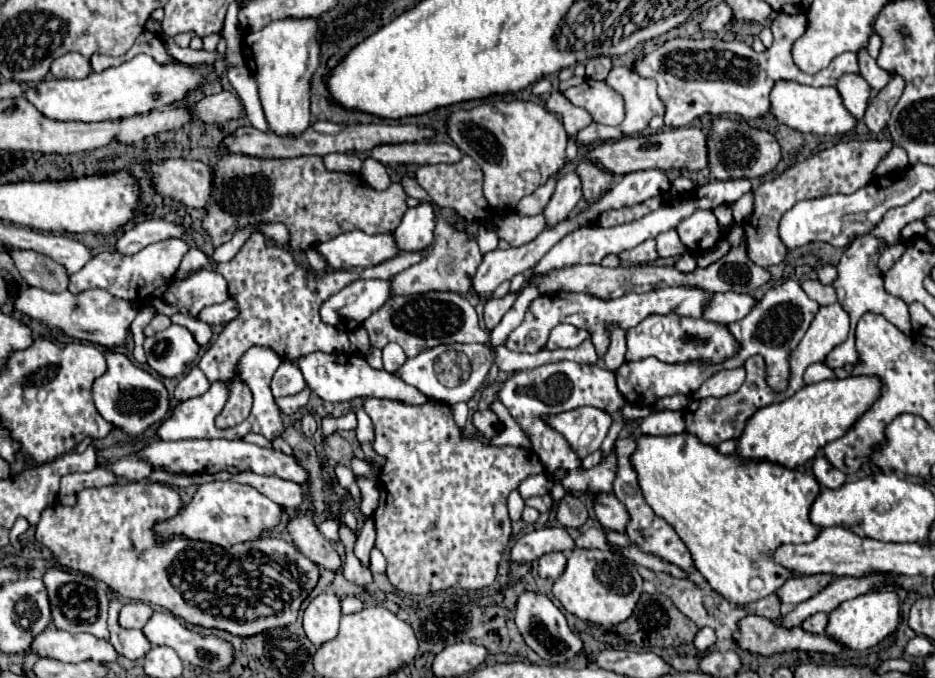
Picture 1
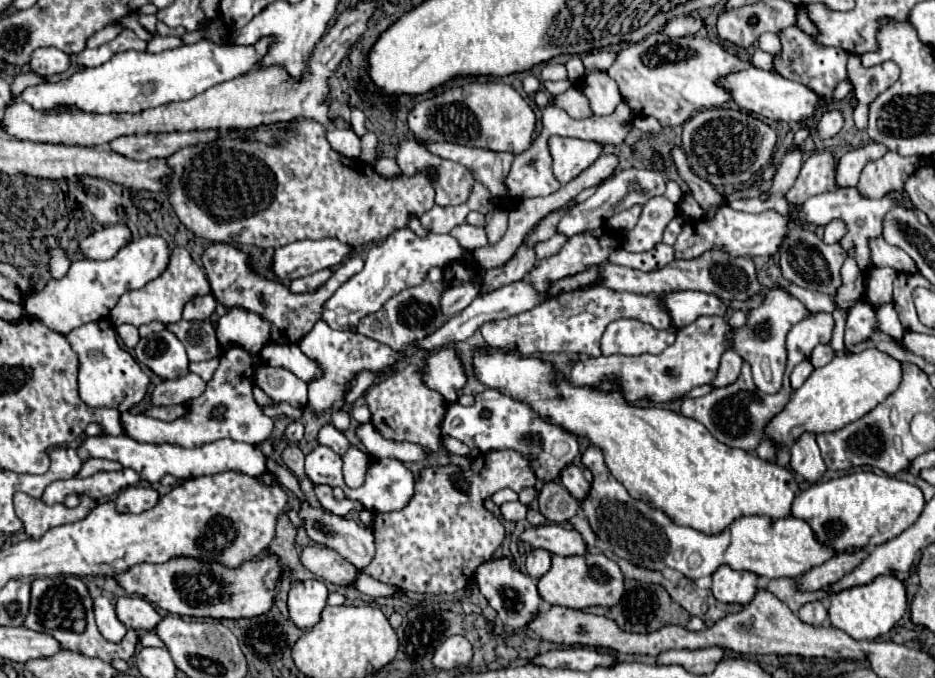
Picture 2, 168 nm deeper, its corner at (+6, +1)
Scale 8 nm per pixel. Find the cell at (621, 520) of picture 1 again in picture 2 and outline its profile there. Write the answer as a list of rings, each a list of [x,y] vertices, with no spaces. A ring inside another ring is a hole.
[[[570,463],[570,465],[566,465],[566,467],[562,469],[560,481],[562,481],[562,485],[564,485],[576,499],[580,499],[580,501],[582,501],[582,499],[588,495],[588,491],[590,491],[590,483],[584,479],[582,469],[580,469],[578,465],[574,465],[574,463]]]

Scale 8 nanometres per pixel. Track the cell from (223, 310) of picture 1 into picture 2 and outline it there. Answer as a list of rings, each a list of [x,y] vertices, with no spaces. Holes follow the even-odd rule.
[[[200,295],[198,299],[192,299],[182,309],[182,319],[186,321],[206,321],[216,309],[216,299],[212,295]]]

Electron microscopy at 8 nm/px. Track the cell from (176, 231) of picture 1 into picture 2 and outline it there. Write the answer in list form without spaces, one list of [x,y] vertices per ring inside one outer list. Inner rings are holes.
[[[126,225],[106,227],[98,233],[92,233],[78,243],[78,251],[88,259],[110,259],[130,241],[130,229]]]

